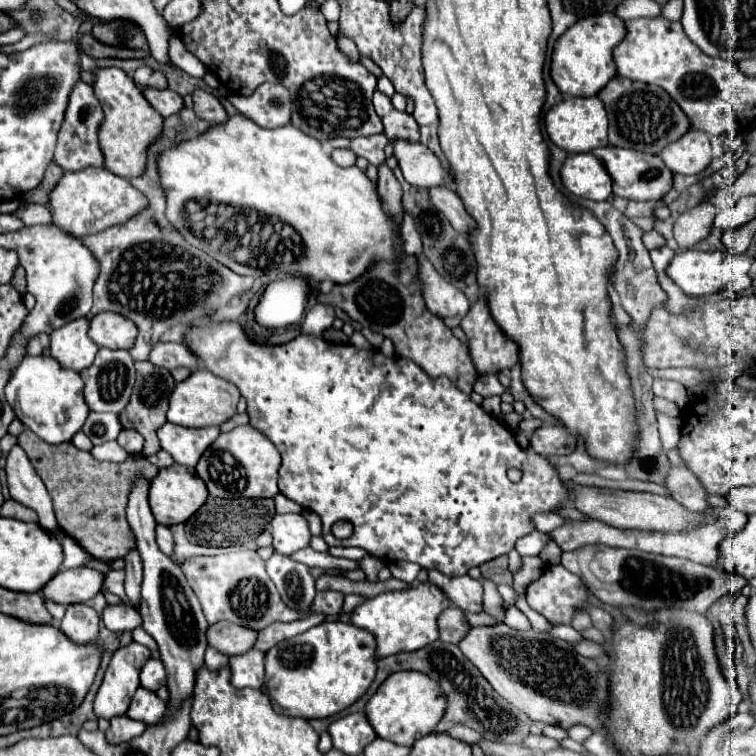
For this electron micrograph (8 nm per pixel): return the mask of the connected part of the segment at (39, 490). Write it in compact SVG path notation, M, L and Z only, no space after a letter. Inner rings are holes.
M15 445L9 451L5 471L7 471L7 483L9 483L11 497L15 501L23 503L25 507L31 507L33 511L37 511L39 525L43 529L55 531L57 519L55 519L55 513L53 513L51 497L49 497L43 481L35 473L31 461L27 459L25 451L19 445Z

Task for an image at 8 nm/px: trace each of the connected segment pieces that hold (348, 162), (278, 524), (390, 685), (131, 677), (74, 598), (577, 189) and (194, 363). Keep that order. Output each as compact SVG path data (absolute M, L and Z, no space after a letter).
M335 149L331 157L333 157L333 161L335 161L337 165L341 165L341 167L351 167L351 165L355 165L355 153L353 153L351 149Z
M287 513L273 517L273 547L277 553L291 555L299 549L309 547L311 531L309 523L301 513Z
M401 671L389 675L375 695L365 705L365 715L373 725L377 737L389 739L399 745L413 745L419 737L429 735L445 711L445 695L439 685L425 673Z
M131 643L115 651L105 679L95 697L97 719L113 719L125 715L131 703L131 695L137 691L139 673L151 651L139 643Z
M91 567L61 569L49 585L43 587L43 595L57 603L85 603L103 589L105 575Z
M593 153L569 155L559 169L563 187L583 199L605 201L611 195L611 177Z
M157 343L149 355L149 361L169 371L177 367L187 367L195 371L201 367L197 355L185 343Z

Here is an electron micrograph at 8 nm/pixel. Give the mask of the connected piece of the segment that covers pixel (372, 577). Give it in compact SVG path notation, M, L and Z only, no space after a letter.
M365 555L365 557L359 561L359 567L365 571L367 581L377 581L377 573L381 571L383 561L377 559L377 557L373 557L373 555Z

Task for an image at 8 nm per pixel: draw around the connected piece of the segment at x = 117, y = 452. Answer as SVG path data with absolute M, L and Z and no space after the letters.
M107 441L103 445L97 445L91 449L91 453L99 459L99 461L109 461L109 463L119 463L119 461L127 461L129 453L125 453L125 449L119 447L117 441Z

